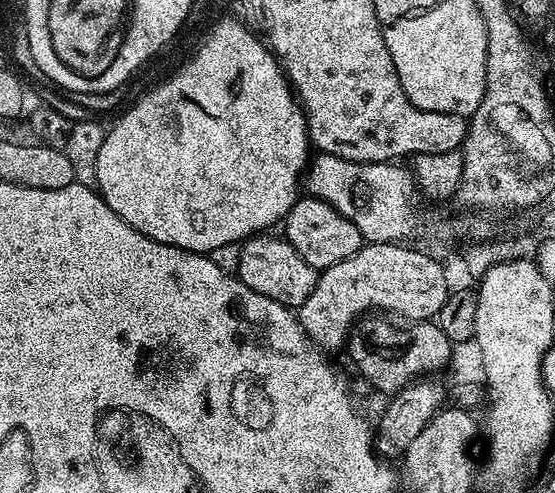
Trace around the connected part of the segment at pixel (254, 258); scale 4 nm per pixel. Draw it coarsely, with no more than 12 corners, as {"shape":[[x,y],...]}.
{"shape":[[285,236],[241,242],[236,275],[252,291],[297,310],[313,269]]}

